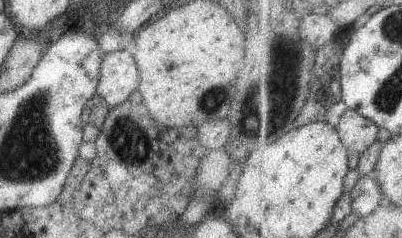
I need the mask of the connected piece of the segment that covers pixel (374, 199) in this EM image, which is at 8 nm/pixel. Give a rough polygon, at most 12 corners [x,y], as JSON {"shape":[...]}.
{"shape":[[373,175],[351,190],[353,211],[366,216],[385,203]]}

